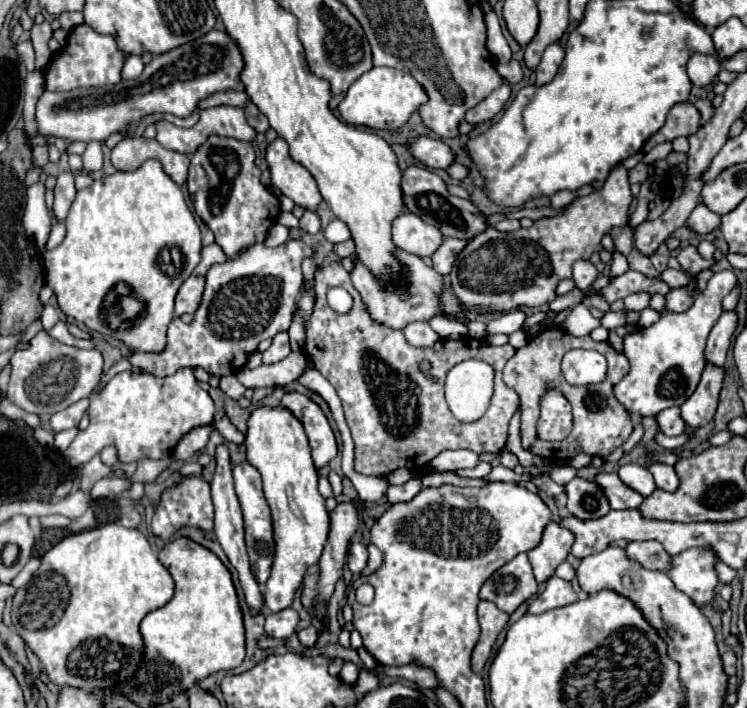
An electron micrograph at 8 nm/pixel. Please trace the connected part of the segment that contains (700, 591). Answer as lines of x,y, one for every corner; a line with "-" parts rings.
688,549
672,559
668,575
674,579
674,585
684,591
696,605
704,605
712,599
718,575
714,563
718,557
712,549

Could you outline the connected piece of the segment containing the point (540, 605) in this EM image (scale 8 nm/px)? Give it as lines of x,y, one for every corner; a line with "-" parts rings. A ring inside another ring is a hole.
550,577
548,585
544,591
538,593
538,597
530,603
528,613
544,613
562,605
570,605
574,603
578,597
572,589
572,585
560,577

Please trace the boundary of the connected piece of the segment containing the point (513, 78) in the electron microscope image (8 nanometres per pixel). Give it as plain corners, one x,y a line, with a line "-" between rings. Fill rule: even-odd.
510,61
508,65
494,65
494,69
498,71
498,75
502,77
502,79
506,79
508,83
518,83
520,79
522,79
522,67
520,67
520,63
518,61

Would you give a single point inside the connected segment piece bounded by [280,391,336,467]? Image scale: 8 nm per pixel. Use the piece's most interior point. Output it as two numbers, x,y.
321,436

